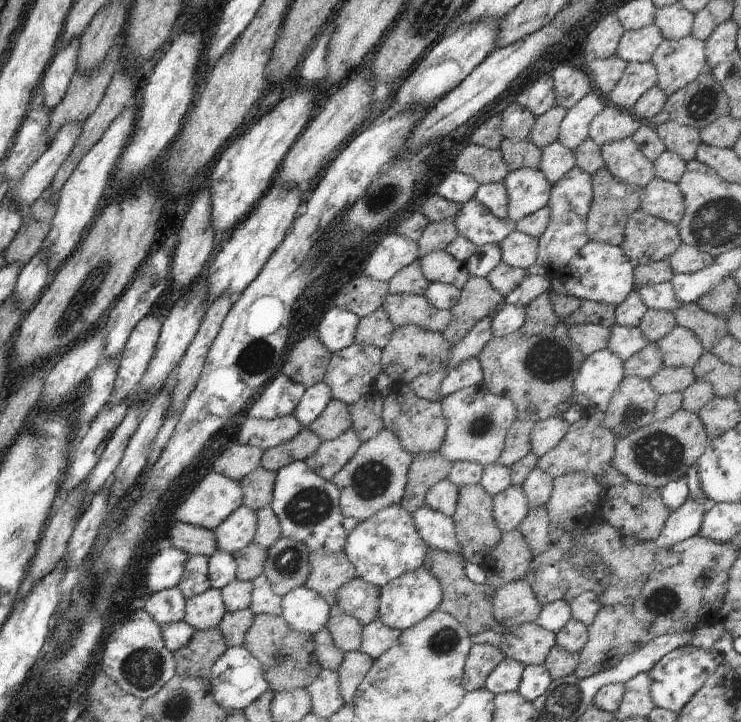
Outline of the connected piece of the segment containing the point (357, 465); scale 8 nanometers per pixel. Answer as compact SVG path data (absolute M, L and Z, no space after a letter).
M387 429L362 444L352 460L330 480L339 489L342 515L362 522L373 518L388 506L398 505L404 497L413 458Z

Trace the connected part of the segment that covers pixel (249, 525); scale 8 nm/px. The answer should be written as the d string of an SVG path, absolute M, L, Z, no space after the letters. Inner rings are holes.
M243 505L232 512L214 531L217 548L232 556L249 546L257 532L257 514Z

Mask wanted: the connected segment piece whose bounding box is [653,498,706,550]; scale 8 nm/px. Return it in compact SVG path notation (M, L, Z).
M688 498L680 508L668 516L660 535L653 542L656 550L679 544L698 534L704 522L705 512L702 500Z

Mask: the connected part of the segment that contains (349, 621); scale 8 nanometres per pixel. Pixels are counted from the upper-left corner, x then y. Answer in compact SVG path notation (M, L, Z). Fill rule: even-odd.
M337 605L329 609L327 630L330 632L334 645L343 653L358 651L361 648L363 625Z

